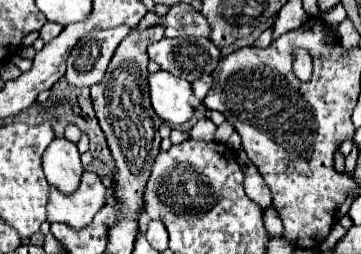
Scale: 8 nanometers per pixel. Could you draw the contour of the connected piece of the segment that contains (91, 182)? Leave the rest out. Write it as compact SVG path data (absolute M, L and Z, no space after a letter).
M85 173L75 197L63 197L51 187L47 205L49 223L67 223L73 229L83 229L91 223L95 213L105 205L105 185L95 173Z

